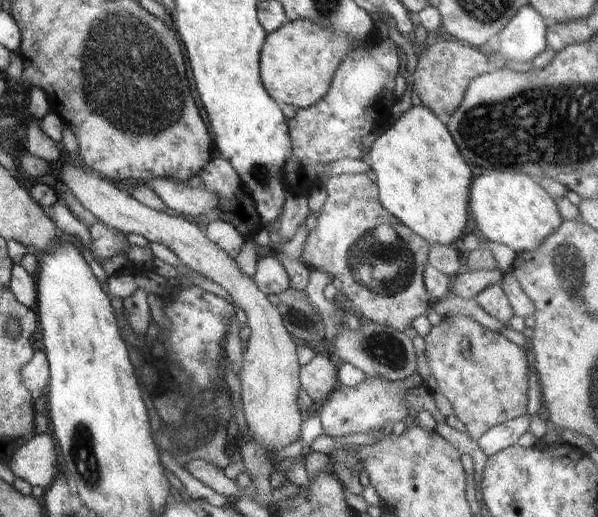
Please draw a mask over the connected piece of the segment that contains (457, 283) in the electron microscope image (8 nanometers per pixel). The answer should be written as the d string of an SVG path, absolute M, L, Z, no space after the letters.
M496 268L494 271L470 271L456 275L448 285L448 291L453 296L465 299L475 299L488 285L501 284L502 272Z

